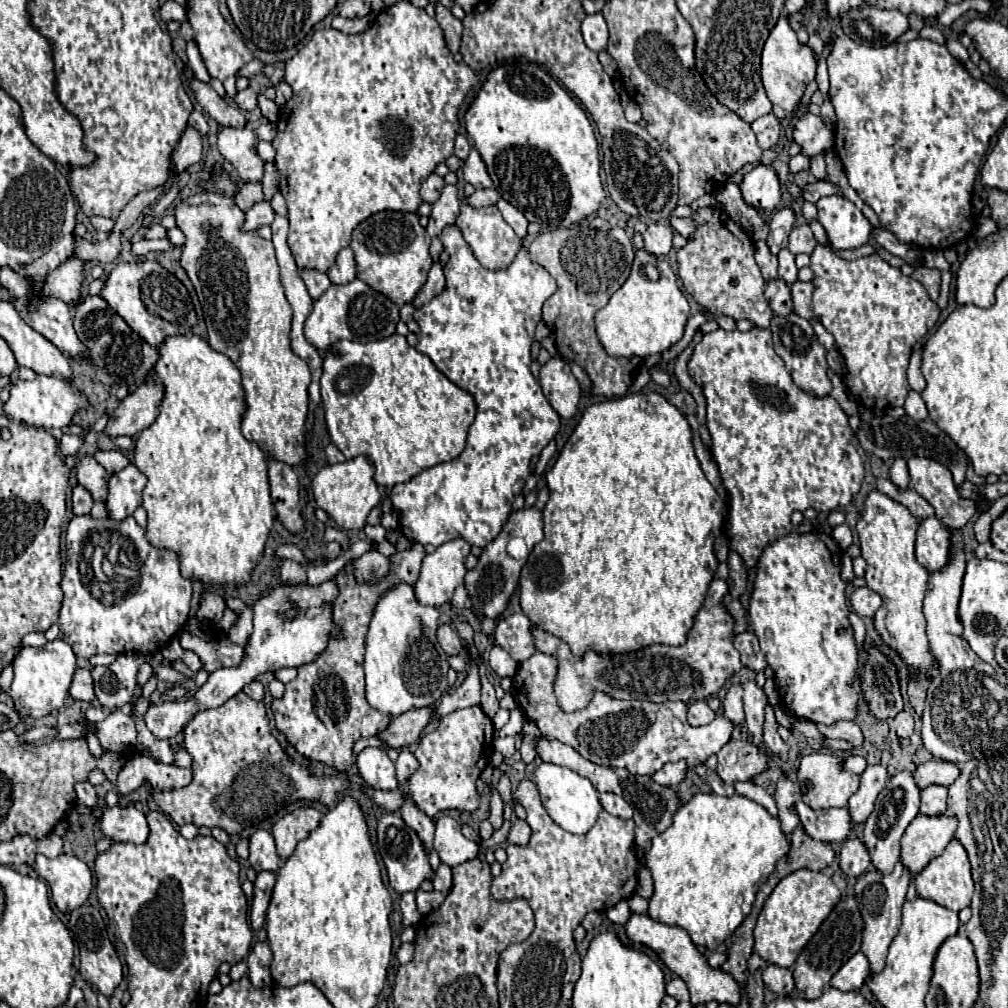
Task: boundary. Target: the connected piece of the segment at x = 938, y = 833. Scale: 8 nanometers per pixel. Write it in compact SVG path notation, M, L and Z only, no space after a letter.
M917 815L901 839L901 861L911 873L919 873L933 857L937 857L953 839L957 829L955 817Z

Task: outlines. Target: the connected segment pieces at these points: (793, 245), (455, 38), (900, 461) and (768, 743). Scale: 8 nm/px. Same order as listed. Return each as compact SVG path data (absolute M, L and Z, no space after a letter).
M799 225L799 227L795 227L791 231L791 235L789 235L789 247L787 249L793 255L797 255L797 253L811 255L813 249L815 249L815 245L817 245L817 241L815 241L813 231L809 229L809 225Z
M435 5L435 19L437 23L441 25L443 29L443 35L445 35L445 43L447 43L447 49L451 53L457 53L459 51L459 45L461 45L461 20L455 19L451 15L449 9L445 9L443 5Z
M902 457L894 460L893 467L891 467L891 481L893 481L897 487L901 487L901 489L907 489L907 487L909 487L907 461Z
M767 705L765 709L765 725L763 725L763 743L769 749L769 753L779 755L779 757L787 757L787 745L783 743L783 739L777 733L777 721L773 715L773 707Z

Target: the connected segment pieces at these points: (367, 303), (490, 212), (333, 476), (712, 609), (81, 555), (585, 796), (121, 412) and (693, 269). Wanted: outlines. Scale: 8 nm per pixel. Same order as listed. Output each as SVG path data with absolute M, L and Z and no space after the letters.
M353 279L347 285L331 285L323 297L313 303L313 311L305 321L305 337L311 345L315 345L321 353L327 351L335 341L377 341L395 333L395 325L399 323L399 307L389 301L385 295L371 289L361 279Z
M467 203L461 205L461 213L455 221L457 229L463 233L463 239L467 241L469 249L473 251L473 255L477 257L477 261L491 271L499 271L499 269L507 269L511 265L511 261L515 259L515 255L521 249L521 239L515 235L515 231L503 221L499 209L493 207L471 207Z
M359 455L355 459L337 465L327 465L313 477L311 487L313 487L315 501L337 523L339 529L361 531L369 511L379 503L381 495L377 483L373 481L373 473L375 473L373 463L365 455Z
M713 579L707 591L707 597L701 609L695 615L693 627L687 635L685 645L667 647L667 645L649 645L645 649L621 655L599 655L587 651L583 657L571 653L571 649L555 635L531 625L533 643L539 653L557 657L559 669L555 677L555 695L559 707L565 713L585 709L591 701L591 693L607 693L615 699L639 699L651 703L683 701L695 703L703 697L715 695L721 685L741 669L739 653L733 647L733 619L725 613L721 597L727 593L727 583L723 579Z
M83 515L83 517L73 517L69 521L67 527L67 535L65 535L65 543L67 543L67 551L65 551L65 565L63 565L63 579L61 579L61 589L63 589L63 603L61 603L61 613L57 619L59 625L59 639L69 643L75 651L75 655L91 659L93 655L99 653L157 653L167 641L171 641L185 625L187 617L189 617L189 603L191 603L191 579L185 579L179 571L179 557L175 551L171 549L159 549L153 547L147 537L145 537L145 529L137 525L137 521L133 517L127 517L123 521L115 521L115 519L93 519L91 515Z
M539 763L537 769L533 771L533 781L539 789L543 807L547 809L549 817L559 827L563 827L569 833L577 833L577 835L587 833L593 827L593 823L601 811L601 803L599 803L599 791L591 785L591 781L587 777L579 775L573 769L561 767L561 765Z
M149 377L135 393L129 393L117 407L117 411L111 413L109 423L105 427L107 437L135 437L143 429L147 429L155 417L159 415L159 403L163 397L163 389L157 383L155 377Z
M681 205L673 213L683 219L693 219L695 223L695 231L689 235L687 245L677 251L679 277L685 291L715 317L727 315L735 321L749 319L755 327L767 329L773 311L763 297L765 279L755 263L755 245L749 233L719 207L701 207L695 211L689 205Z

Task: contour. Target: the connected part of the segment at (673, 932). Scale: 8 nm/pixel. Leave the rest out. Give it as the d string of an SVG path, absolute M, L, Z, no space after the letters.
M633 913L631 919L627 921L625 925L625 931L627 935L631 937L631 941L635 943L643 943L651 949L657 951L657 955L661 957L661 961L673 971L677 973L689 987L689 1001L693 1007L697 1005L705 1005L709 1001L717 1001L717 1003L727 1003L727 1005L739 1005L739 1001L743 999L743 989L741 985L729 975L729 973L723 973L723 969L715 969L707 963L707 959L697 951L695 943L691 941L689 933L681 927L671 927L671 925L665 925L665 923L659 923L659 921L653 921L651 917L647 915L637 915Z

